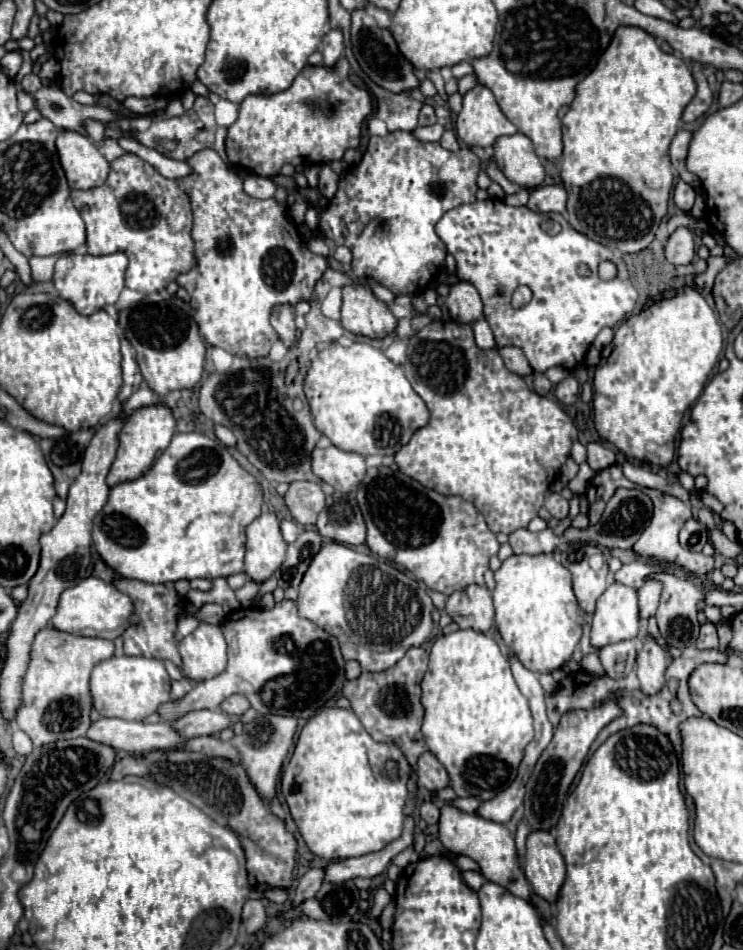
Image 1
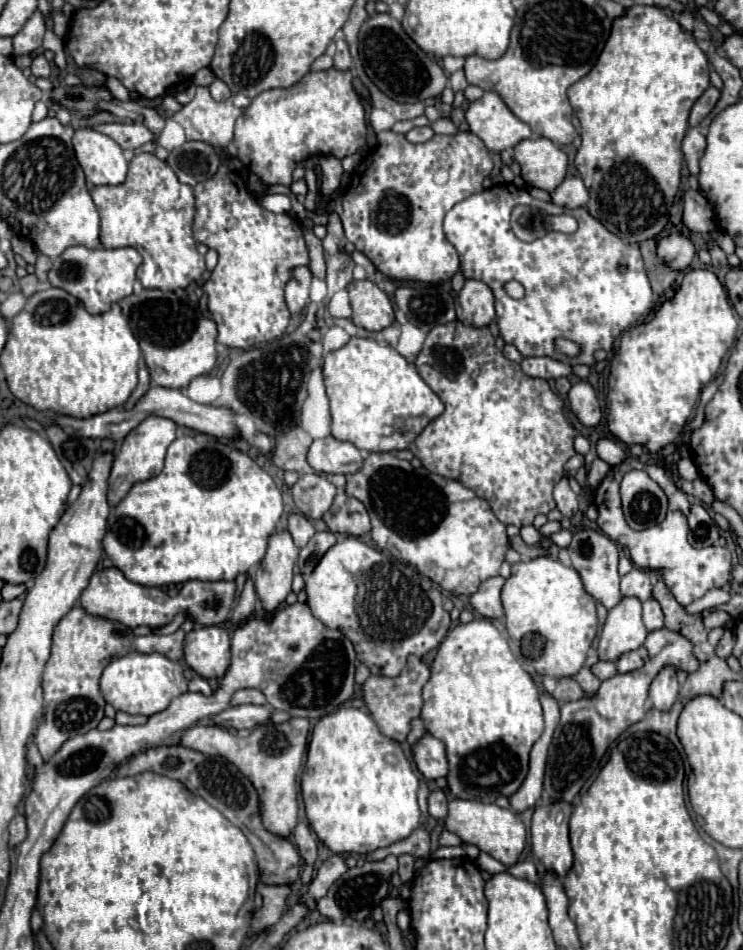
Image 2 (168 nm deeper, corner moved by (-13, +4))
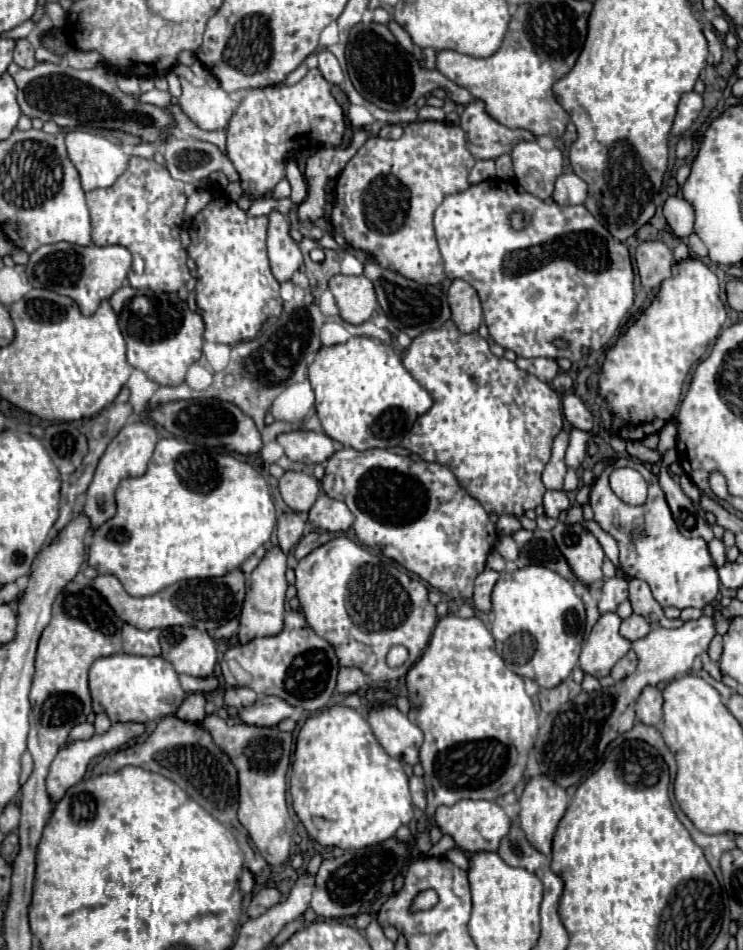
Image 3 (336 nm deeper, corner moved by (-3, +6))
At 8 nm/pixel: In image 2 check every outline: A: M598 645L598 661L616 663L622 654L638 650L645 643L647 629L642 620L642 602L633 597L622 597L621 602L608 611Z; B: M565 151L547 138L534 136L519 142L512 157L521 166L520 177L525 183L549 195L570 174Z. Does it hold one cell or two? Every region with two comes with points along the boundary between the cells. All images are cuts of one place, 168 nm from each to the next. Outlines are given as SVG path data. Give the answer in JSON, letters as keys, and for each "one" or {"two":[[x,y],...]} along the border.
{"A":"one","B":"one"}

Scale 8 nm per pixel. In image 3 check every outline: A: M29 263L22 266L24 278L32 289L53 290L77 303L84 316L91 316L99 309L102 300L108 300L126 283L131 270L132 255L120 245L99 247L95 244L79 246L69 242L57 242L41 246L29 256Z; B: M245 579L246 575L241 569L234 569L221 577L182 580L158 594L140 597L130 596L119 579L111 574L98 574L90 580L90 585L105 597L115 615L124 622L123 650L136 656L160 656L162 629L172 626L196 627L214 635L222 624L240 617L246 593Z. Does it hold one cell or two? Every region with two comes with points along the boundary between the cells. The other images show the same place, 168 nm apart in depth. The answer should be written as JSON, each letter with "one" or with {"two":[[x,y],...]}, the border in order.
{"A":"one","B":{"two":[[124,623],[145,630],[161,629]]}}

